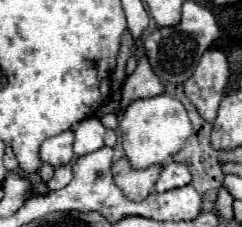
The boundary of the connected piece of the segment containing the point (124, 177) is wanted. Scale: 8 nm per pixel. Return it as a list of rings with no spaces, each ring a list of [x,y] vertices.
[[[121,157],[119,161],[113,163],[111,167],[111,175],[115,185],[123,191],[125,197],[129,197],[131,201],[143,201],[155,187],[155,181],[159,177],[159,165],[153,165],[149,169],[137,171],[129,165],[129,161],[125,157]]]

